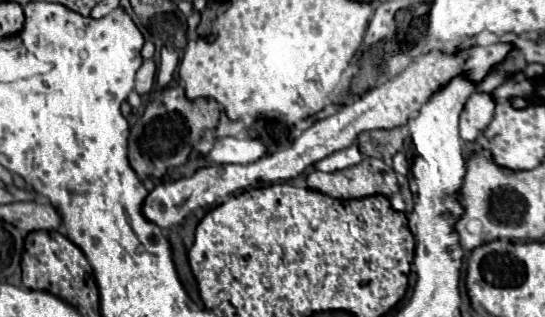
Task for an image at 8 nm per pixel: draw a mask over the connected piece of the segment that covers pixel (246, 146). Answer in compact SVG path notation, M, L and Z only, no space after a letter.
M216 138L214 164L250 164L266 154L262 140L252 138Z

